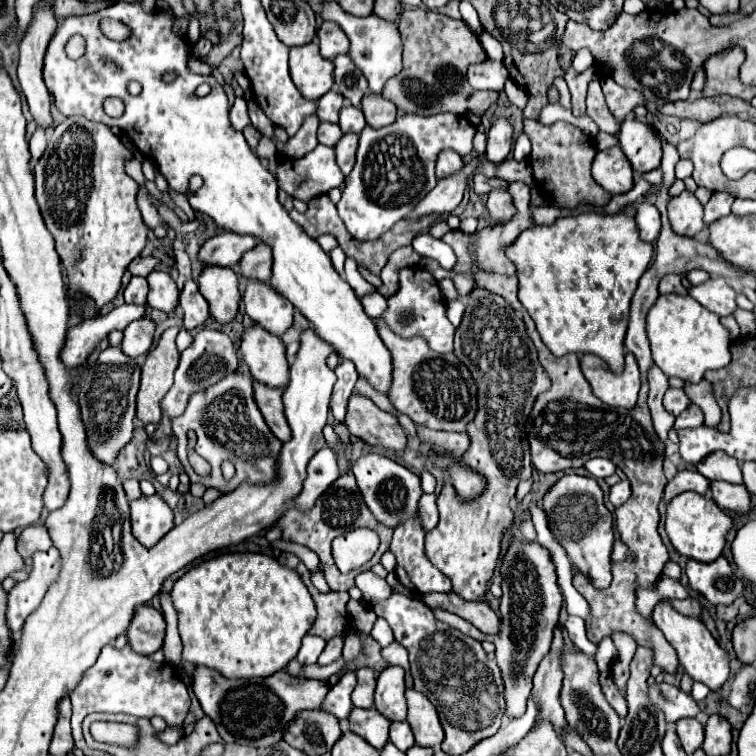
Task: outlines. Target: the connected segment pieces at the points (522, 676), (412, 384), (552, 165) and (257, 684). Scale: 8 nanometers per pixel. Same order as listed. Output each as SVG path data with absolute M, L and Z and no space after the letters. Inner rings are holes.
M514 539L514 543L510 545L510 549L502 561L500 571L502 571L503 579L502 596L499 599L500 635L484 635L466 619L458 617L450 611L444 611L440 607L432 609L432 613L436 615L438 621L462 631L468 637L494 643L496 661L498 661L498 667L502 669L502 679L506 685L506 691L504 691L506 711L510 717L520 717L526 711L526 699L532 691L532 677L534 677L542 657L550 649L552 631L558 623L558 613L560 613L560 605L562 605L562 593L556 585L556 571L554 571L550 553L538 543L524 543L524 541Z
M376 321L378 333L392 353L392 387L388 393L390 403L404 415L408 415L416 425L438 431L466 431L478 413L478 387L472 379L468 367L460 363L454 353L436 355L424 337L398 337L384 323Z
M525 118L523 130L528 139L532 141L532 153L530 153L530 165L534 171L534 179L552 195L556 203L562 207L574 209L580 201L604 207L610 201L610 193L606 193L598 183L594 183L590 175L592 159L596 155L594 141L584 135L574 125L542 125L533 119Z
M196 667L192 687L204 713L216 723L218 733L226 743L252 745L256 749L276 745L294 715L302 709L318 709L330 689L326 681L296 679L290 677L286 671L256 679L224 679L208 667Z

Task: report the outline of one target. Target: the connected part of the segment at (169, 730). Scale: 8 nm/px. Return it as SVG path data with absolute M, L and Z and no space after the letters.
M166 727L166 731L160 733L160 739L168 745L174 745L180 737L184 735L184 729L182 727Z

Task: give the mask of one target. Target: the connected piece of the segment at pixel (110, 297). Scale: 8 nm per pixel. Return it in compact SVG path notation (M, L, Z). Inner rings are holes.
M76 117L54 127L42 159L34 167L36 201L66 269L68 293L74 299L78 299L78 295L92 299L98 311L106 303L114 301L122 287L122 275L126 267L142 253L148 241L148 227L144 225L136 203L140 185L126 173L126 161L130 159L130 149L126 149L126 145L106 125Z

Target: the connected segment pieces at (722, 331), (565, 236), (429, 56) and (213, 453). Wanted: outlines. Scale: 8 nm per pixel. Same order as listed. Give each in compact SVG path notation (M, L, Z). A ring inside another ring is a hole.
M660 295L646 317L646 331L652 359L668 377L698 383L704 371L726 367L730 361L728 329L722 327L718 315L704 311L704 307L700 307L690 295Z
M580 213L560 217L552 225L534 225L518 235L506 249L506 257L516 265L516 277L520 281L518 299L534 319L544 345L554 355L594 353L602 357L614 373L624 369L624 335L630 301L638 287L638 279L652 261L652 245L638 237L638 225L632 213Z
M408 9L402 11L398 29L404 41L404 69L388 79L382 91L382 97L390 99L398 109L418 115L464 115L464 111L484 115L498 101L496 91L474 91L464 79L468 65L484 61L486 53L478 35L462 19L450 19L430 9Z
M236 371L236 375L228 375L228 379L222 379L220 383L216 383L216 387L192 395L184 415L172 421L172 431L178 437L178 459L184 465L184 471L188 473L192 483L204 483L206 487L216 487L228 493L236 489L236 485L240 485L242 481L266 483L276 477L276 461L282 443L276 441L276 437L268 431L268 425L264 423L252 399L252 381L240 371ZM188 431L196 433L194 451L212 465L210 475L202 477L192 469L188 461ZM224 459L230 459L236 467L236 475L230 481L222 477L220 465Z

